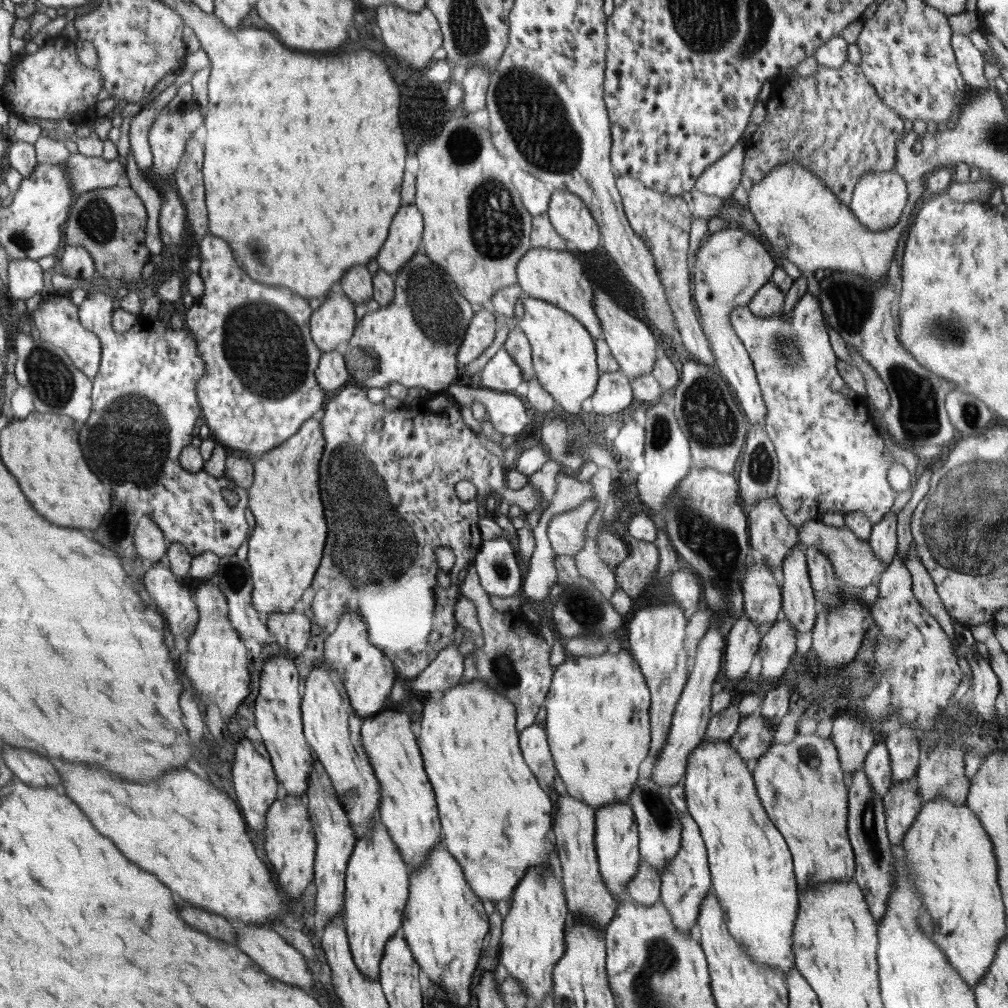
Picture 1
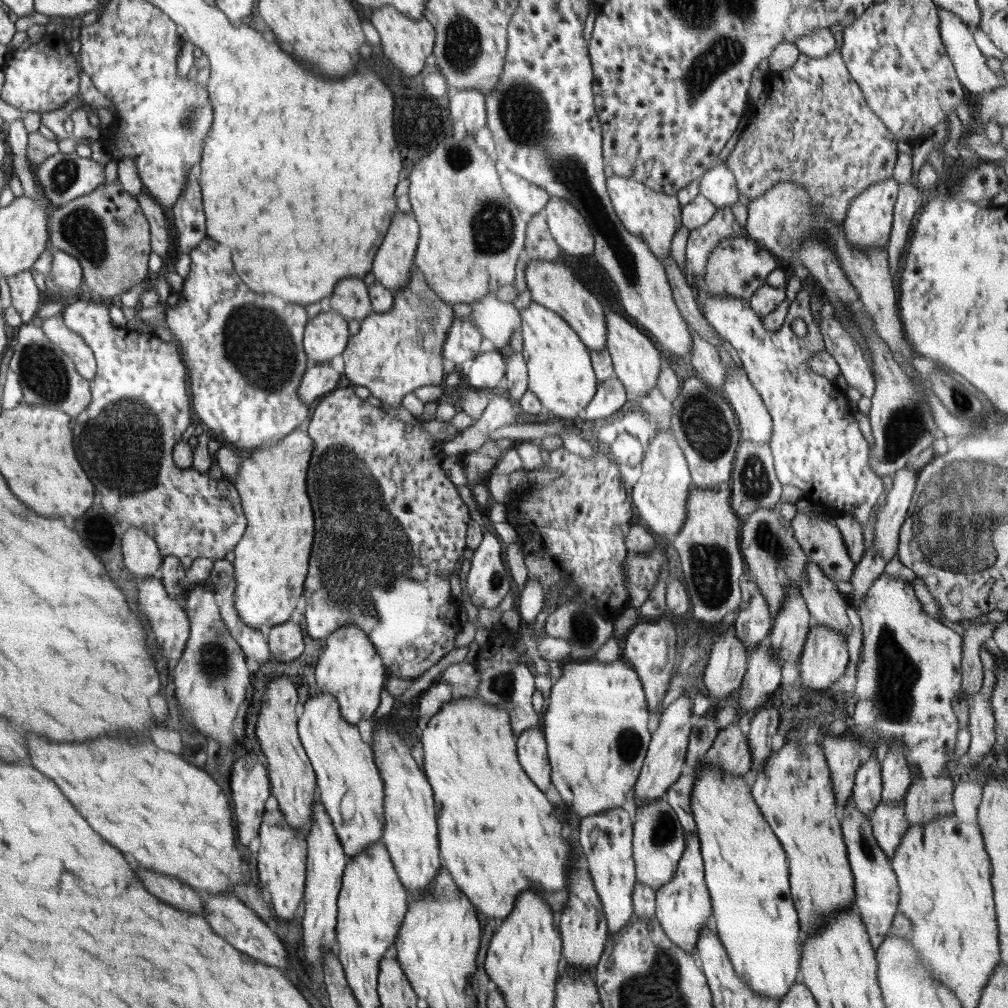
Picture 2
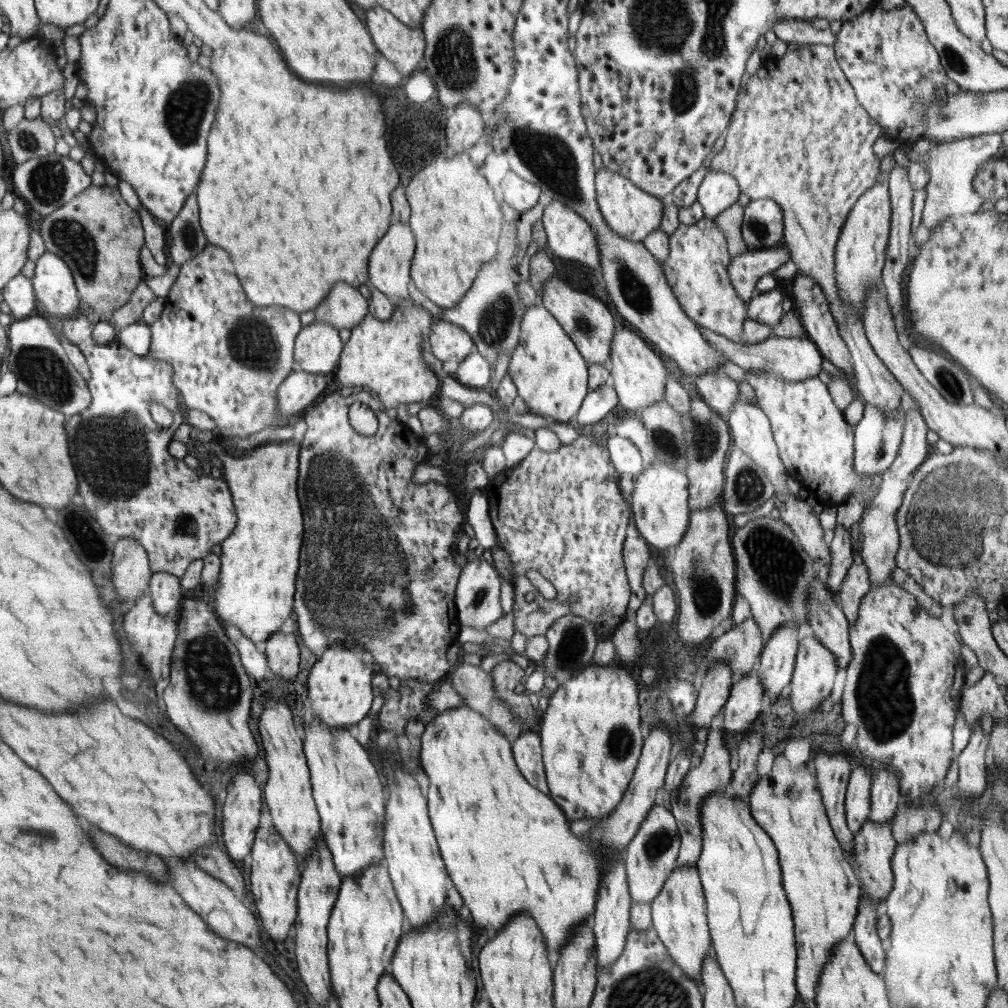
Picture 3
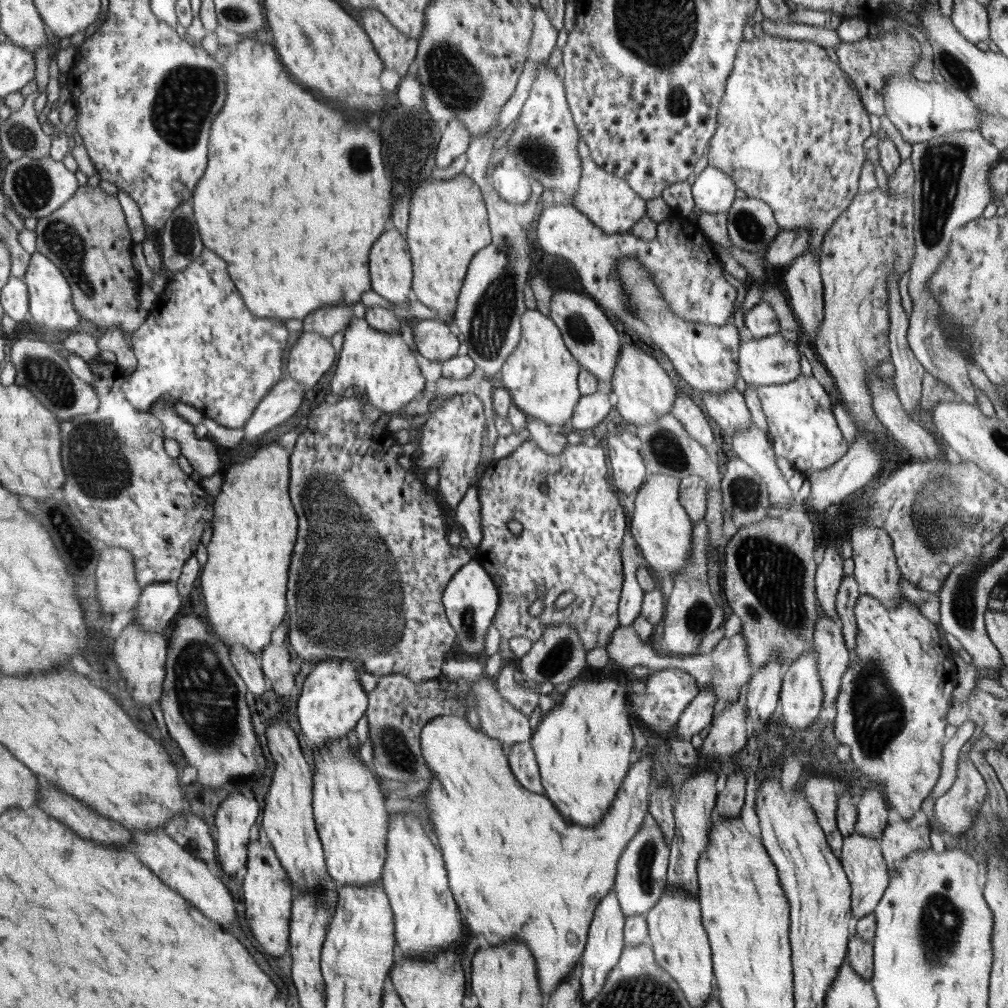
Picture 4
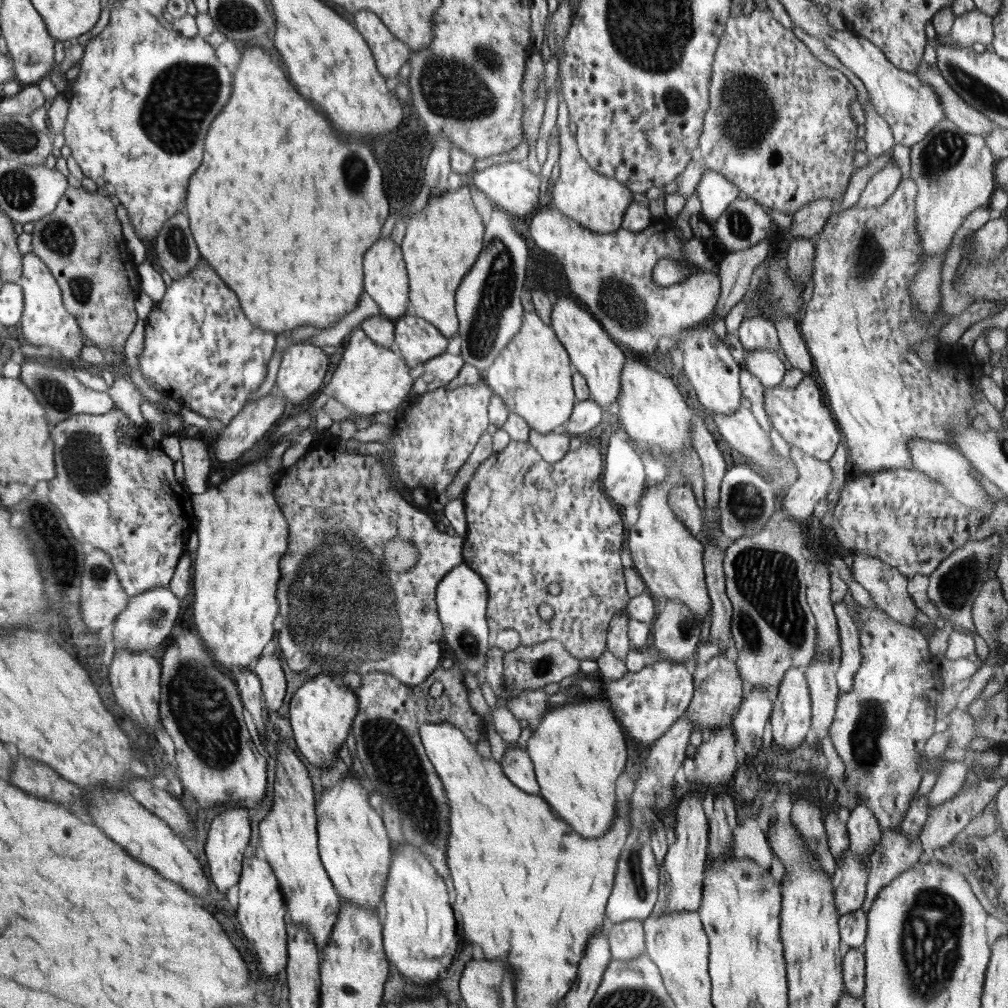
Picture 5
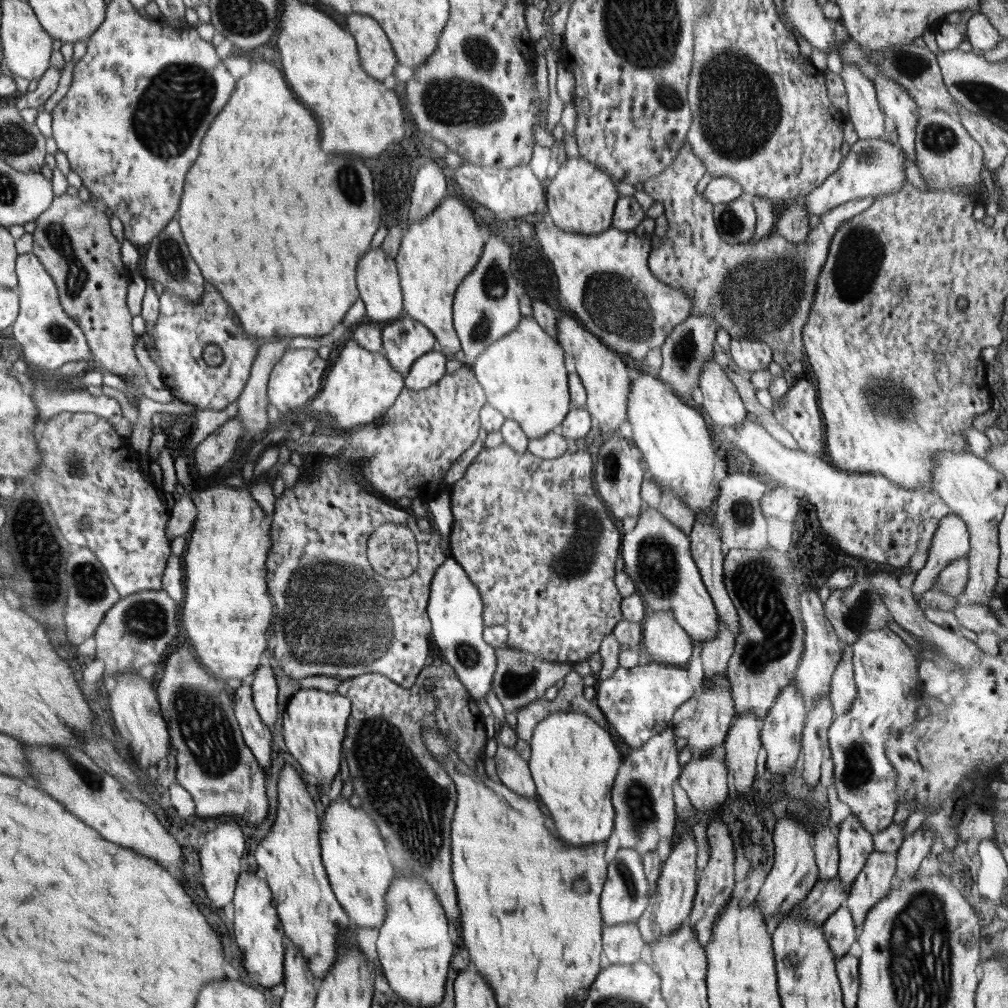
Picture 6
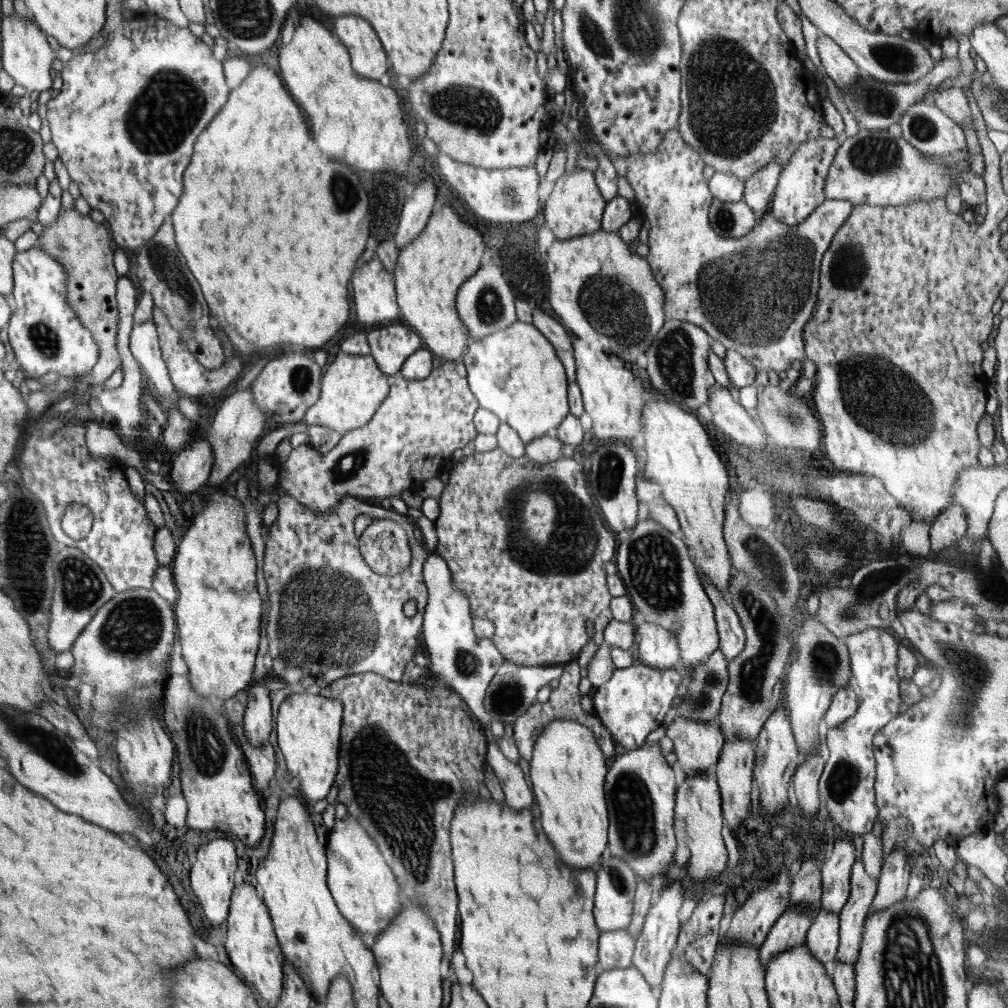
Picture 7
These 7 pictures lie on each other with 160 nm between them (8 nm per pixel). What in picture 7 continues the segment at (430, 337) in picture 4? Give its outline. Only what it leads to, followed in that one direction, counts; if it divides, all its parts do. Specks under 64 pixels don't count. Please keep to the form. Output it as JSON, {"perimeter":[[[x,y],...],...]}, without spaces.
{"perimeter":[[[391,325],[387,328],[372,330],[367,334],[371,354],[378,363],[380,370],[388,376],[401,372],[401,366],[409,356],[418,349],[424,348],[422,337],[411,327],[404,325]]]}

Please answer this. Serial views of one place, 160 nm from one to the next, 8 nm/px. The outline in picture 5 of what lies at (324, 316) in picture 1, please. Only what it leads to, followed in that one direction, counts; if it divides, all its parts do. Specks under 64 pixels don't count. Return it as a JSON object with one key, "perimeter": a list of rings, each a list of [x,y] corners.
{"perimeter":[[[298,342],[285,350],[276,384],[287,402],[298,404],[320,390],[328,360],[324,350],[313,344]]]}

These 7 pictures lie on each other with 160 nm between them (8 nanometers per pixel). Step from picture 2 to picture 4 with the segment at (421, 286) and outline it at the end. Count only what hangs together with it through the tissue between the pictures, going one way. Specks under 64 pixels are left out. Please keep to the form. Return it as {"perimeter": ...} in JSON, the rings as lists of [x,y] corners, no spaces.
{"perimeter":[[[352,318],[345,329],[343,347],[336,362],[331,384],[331,393],[341,397],[348,388],[360,390],[364,402],[372,404],[384,413],[400,410],[420,396],[427,382],[420,371],[416,357],[402,339],[400,330],[396,333],[377,331],[365,318]]]}

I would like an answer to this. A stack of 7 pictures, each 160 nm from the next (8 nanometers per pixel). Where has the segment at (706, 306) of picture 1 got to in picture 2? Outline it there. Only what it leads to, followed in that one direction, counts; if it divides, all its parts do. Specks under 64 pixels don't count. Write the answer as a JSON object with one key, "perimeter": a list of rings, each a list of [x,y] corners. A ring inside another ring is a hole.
{"perimeter":[[[743,232],[720,239],[716,248],[709,254],[705,268],[705,288],[717,298],[734,296],[748,300],[754,292],[766,284],[766,278],[776,268],[778,262],[775,255]],[[729,368],[722,393],[737,416],[741,430],[740,443],[768,443],[773,422],[759,392],[742,368]]]}

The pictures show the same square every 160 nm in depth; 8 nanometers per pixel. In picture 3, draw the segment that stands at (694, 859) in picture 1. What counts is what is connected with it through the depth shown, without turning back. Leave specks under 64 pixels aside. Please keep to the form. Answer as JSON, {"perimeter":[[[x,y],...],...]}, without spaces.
{"perimeter":[[[696,865],[675,867],[664,886],[651,902],[652,927],[666,946],[671,959],[696,984],[702,982],[703,960],[712,955],[711,936],[707,919],[707,904]]]}

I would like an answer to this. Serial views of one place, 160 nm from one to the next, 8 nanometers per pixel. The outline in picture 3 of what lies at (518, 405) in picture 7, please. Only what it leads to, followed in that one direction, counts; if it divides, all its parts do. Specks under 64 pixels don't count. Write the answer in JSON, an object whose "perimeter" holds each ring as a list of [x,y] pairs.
{"perimeter":[[[539,303],[527,307],[521,320],[520,340],[513,350],[507,374],[514,381],[517,394],[525,400],[530,413],[558,423],[568,423],[568,420],[572,420],[578,414],[583,400],[590,391],[588,386],[589,365],[562,325],[546,308]]]}

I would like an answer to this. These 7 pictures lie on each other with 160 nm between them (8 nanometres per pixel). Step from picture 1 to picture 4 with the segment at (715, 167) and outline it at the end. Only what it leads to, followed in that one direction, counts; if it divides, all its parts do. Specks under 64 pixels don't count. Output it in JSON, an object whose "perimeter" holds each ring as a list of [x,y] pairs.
{"perimeter":[[[710,165],[691,180],[695,206],[707,214],[727,213],[736,199],[736,189],[730,175]]]}

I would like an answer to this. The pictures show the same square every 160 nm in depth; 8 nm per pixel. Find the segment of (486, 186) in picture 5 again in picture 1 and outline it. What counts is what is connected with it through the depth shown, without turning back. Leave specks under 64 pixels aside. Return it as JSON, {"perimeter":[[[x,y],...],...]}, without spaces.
{"perimeter":[[[522,170],[514,174],[512,182],[520,190],[524,208],[532,216],[538,216],[547,212],[553,193],[550,187],[545,185],[541,180],[538,180],[534,175],[522,172]]]}

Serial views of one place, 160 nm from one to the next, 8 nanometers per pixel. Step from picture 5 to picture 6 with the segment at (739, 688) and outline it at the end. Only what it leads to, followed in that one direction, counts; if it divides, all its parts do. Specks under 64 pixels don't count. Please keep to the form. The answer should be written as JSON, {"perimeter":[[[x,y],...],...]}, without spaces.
{"perimeter":[[[720,675],[709,681],[705,678],[702,692],[698,696],[691,696],[684,704],[678,707],[671,720],[671,726],[675,735],[688,740],[687,746],[692,750],[693,761],[707,755],[716,747],[723,747],[727,732],[736,717],[735,702],[732,698],[729,678],[726,675]]]}

